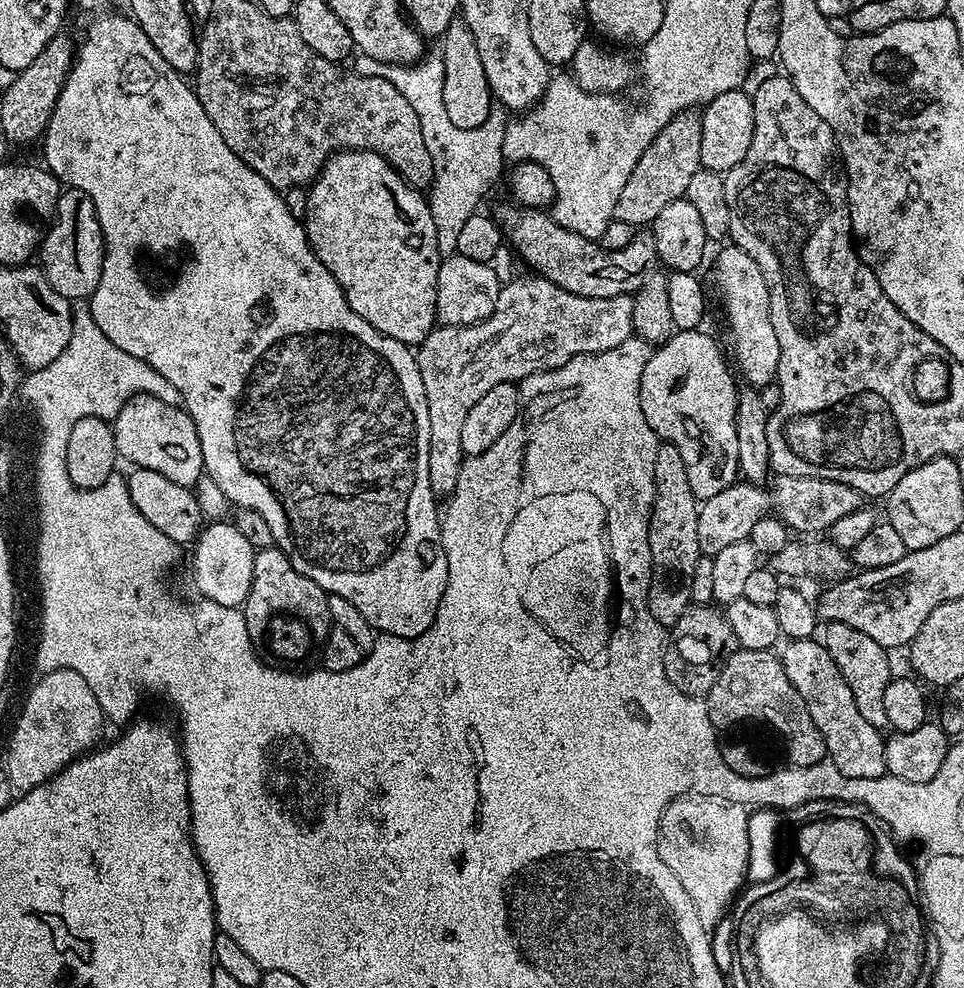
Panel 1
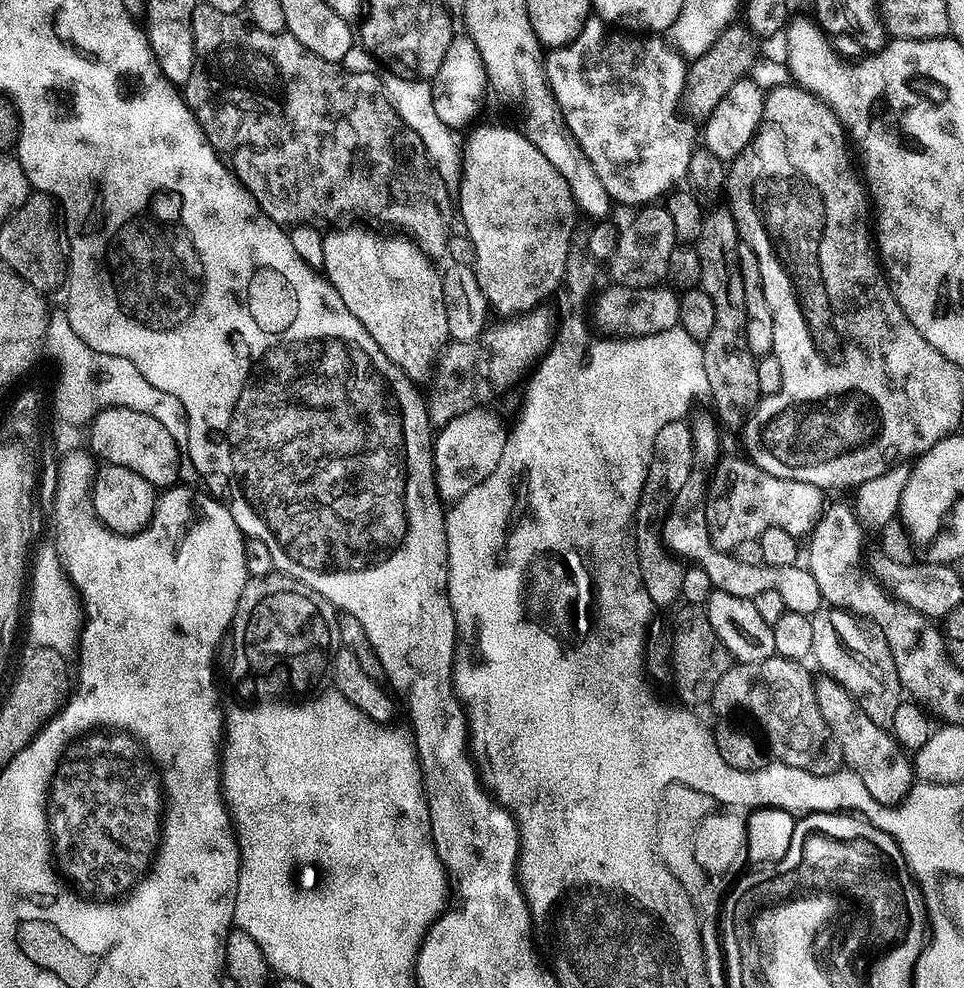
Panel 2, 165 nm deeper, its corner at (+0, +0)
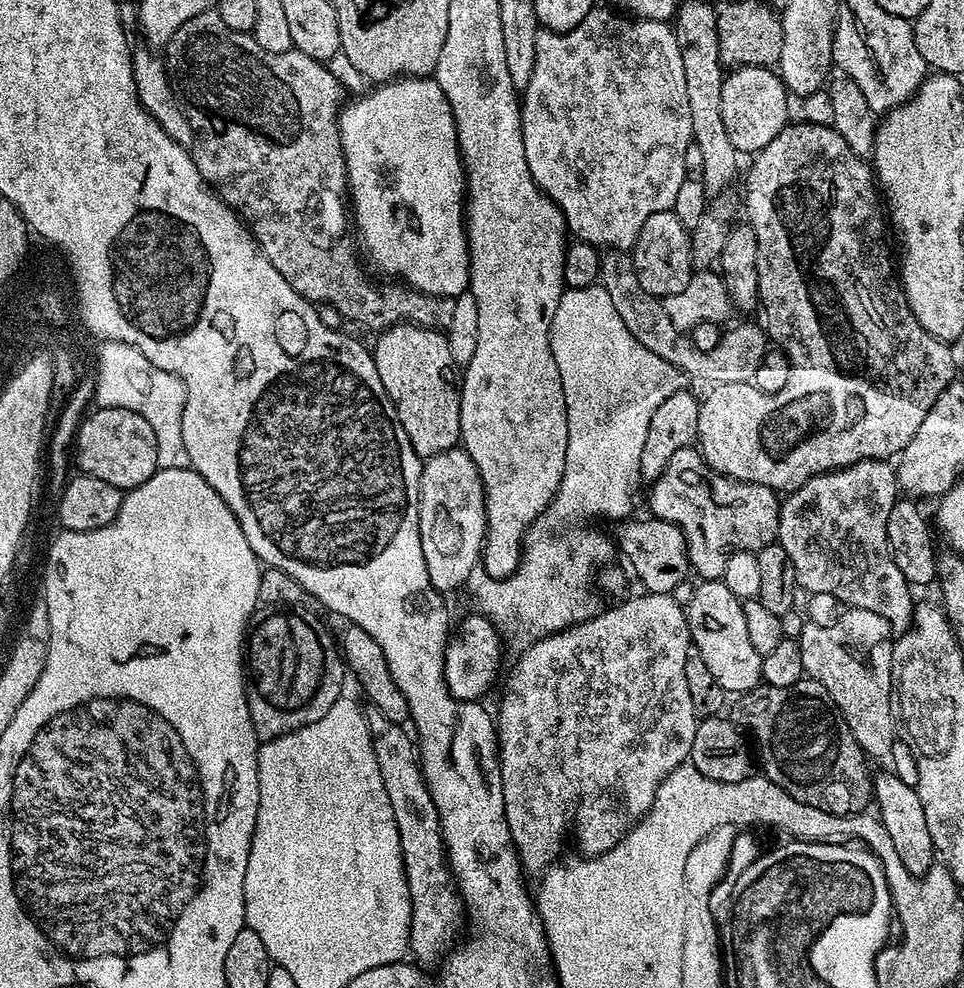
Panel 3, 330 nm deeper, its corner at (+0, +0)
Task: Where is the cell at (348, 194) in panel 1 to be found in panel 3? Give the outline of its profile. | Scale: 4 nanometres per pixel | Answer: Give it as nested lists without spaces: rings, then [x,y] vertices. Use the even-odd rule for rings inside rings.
[[[393,324],[379,333],[376,348],[371,349],[378,378],[386,386],[396,411],[396,421],[406,430],[410,446],[421,458],[442,454],[457,447],[460,438],[460,390],[448,337],[443,331],[422,328],[418,324]]]

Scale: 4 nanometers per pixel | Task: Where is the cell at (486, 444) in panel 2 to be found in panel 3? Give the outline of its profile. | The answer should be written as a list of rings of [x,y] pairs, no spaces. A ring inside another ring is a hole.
[[[457,446],[446,450],[442,454],[434,454],[427,457],[423,461],[420,469],[420,481],[418,482],[418,530],[422,540],[422,558],[426,558],[426,574],[430,578],[433,588],[441,594],[449,594],[455,590],[459,584],[464,584],[472,576],[472,571],[477,571],[478,565],[482,560],[484,551],[484,530],[486,521],[484,518],[484,487],[482,486],[482,478],[478,474],[478,466],[474,466],[474,458],[470,458],[470,454],[464,451],[463,447]]]

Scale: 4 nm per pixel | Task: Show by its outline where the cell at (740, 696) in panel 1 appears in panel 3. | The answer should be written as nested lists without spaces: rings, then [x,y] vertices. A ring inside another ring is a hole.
[[[805,678],[799,680],[798,682],[794,682],[794,686],[770,686],[769,684],[764,684],[763,686],[757,686],[753,688],[751,692],[743,693],[743,695],[739,697],[739,700],[740,700],[740,716],[742,719],[745,720],[746,723],[748,723],[749,729],[747,728],[747,731],[750,733],[750,736],[751,736],[750,731],[752,731],[753,737],[751,736],[751,739],[754,741],[754,744],[755,744],[754,739],[756,739],[756,744],[758,747],[760,747],[760,756],[758,752],[759,767],[761,764],[761,766],[764,767],[761,768],[763,775],[767,776],[769,780],[774,781],[778,786],[782,786],[782,790],[786,790],[786,794],[790,794],[794,798],[798,798],[798,802],[806,802],[806,806],[818,806],[818,810],[826,810],[830,814],[838,814],[839,816],[850,816],[852,815],[853,812],[863,812],[865,811],[865,809],[869,807],[869,805],[873,803],[874,797],[872,794],[872,781],[874,779],[874,776],[871,771],[868,773],[869,761],[866,759],[864,751],[858,746],[858,742],[854,738],[854,734],[850,734],[850,726],[846,726],[846,722],[842,718],[842,714],[839,712],[838,709],[836,709],[836,703],[834,702],[834,698],[830,698],[830,694],[826,694],[826,686],[822,686],[822,682],[818,682],[817,680],[809,680]]]

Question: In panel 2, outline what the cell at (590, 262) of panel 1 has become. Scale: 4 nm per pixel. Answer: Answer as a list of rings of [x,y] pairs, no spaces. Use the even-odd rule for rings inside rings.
[[[644,206],[637,212],[640,213],[625,228],[619,229],[620,241],[606,268],[612,275],[613,285],[622,288],[655,288],[665,283],[670,258],[678,246],[674,222],[664,206]]]

